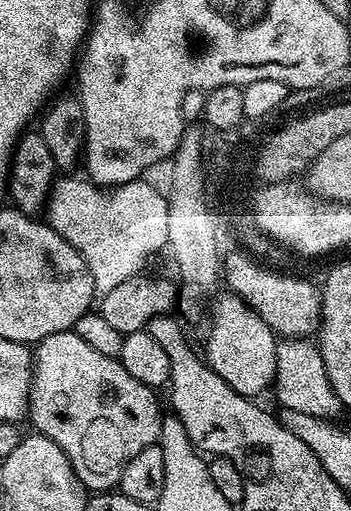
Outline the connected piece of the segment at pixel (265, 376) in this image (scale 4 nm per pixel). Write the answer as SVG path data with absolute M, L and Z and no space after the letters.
M224 292L214 302L210 306L212 323L208 326L208 339L204 342L204 350L202 348L206 364L218 372L234 392L253 400L259 399L259 394L276 380L277 335L264 323L262 316L254 313L237 294Z

